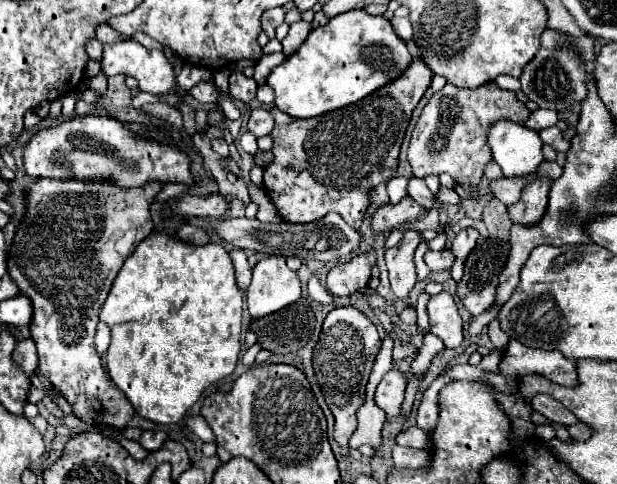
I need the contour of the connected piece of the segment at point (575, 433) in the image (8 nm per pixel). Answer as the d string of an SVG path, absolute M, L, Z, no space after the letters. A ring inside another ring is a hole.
M576 422L574 426L567 426L567 429L574 440L588 440L592 436L592 428L582 422Z

